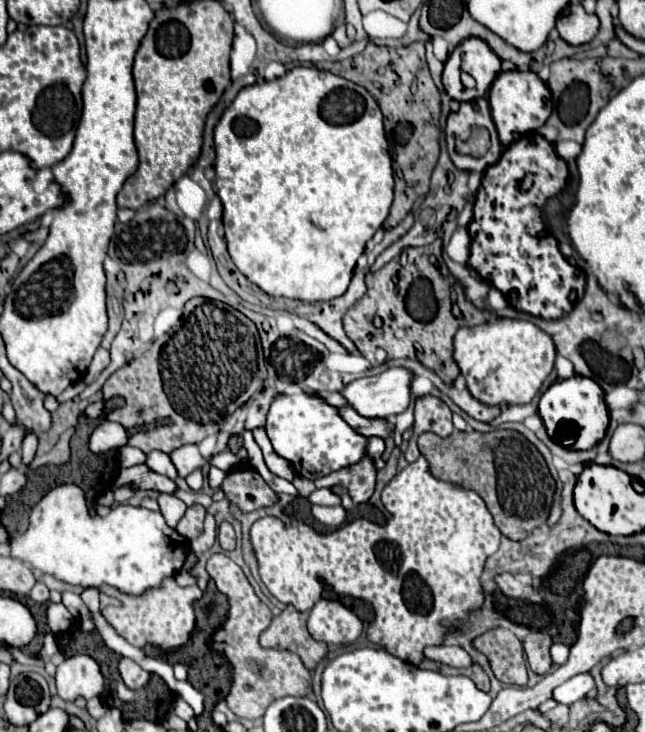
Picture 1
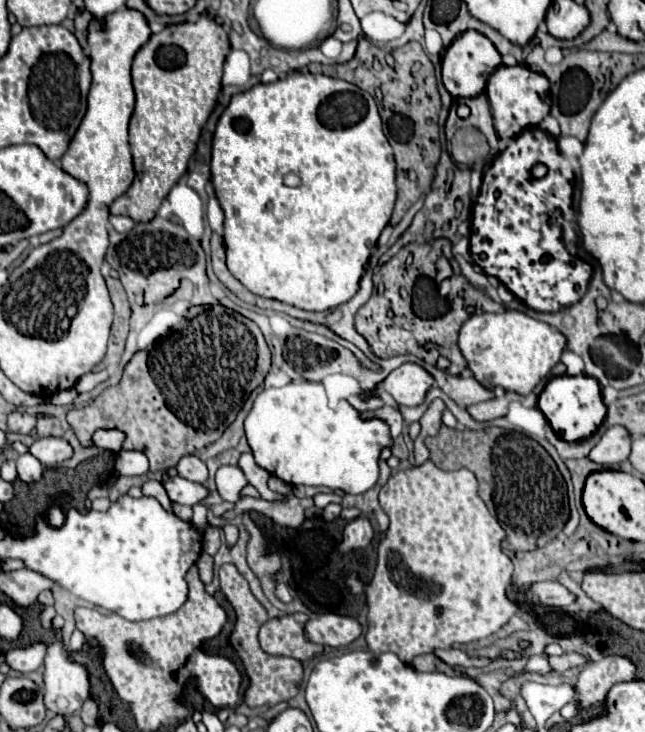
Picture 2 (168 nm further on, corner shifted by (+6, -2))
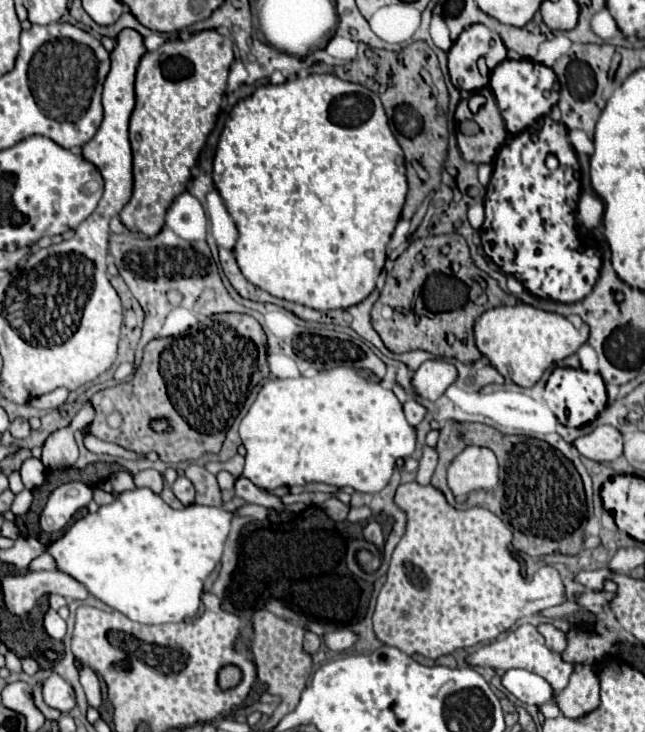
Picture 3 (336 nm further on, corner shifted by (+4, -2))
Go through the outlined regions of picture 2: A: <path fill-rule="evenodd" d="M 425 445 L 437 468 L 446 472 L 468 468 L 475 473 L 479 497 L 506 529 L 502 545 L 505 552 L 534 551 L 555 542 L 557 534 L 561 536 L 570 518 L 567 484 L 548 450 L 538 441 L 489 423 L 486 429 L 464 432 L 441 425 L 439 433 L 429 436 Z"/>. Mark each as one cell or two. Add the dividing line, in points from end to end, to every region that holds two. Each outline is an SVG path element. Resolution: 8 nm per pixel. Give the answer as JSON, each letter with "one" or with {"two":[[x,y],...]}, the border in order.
{"A":"one"}

